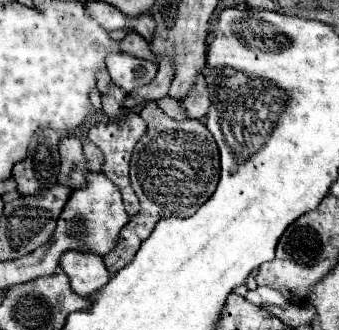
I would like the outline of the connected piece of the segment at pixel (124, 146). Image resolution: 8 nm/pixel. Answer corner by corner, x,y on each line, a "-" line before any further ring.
127,111
127,115
125,115
123,119
119,119
119,121
109,121
109,123
97,123
97,125
93,125
93,127
89,129
89,133
87,133
87,135
89,135
89,141
95,143
95,145
103,151
103,175
105,175
107,179
111,179
111,181
119,187
119,191
121,191
121,195
123,195
125,211
127,211
129,215
135,215
135,213
139,211
139,199
137,199
137,195
133,193
131,183
129,183
129,159
131,159
131,153
133,153
135,143
141,139
141,135
143,135
145,131
147,131
145,121
143,121
137,113

